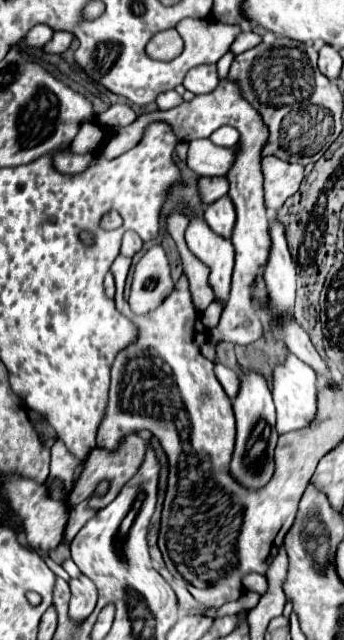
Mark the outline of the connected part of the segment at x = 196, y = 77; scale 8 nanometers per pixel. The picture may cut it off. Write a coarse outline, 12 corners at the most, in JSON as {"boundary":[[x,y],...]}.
{"boundary":[[215,64],[195,66],[183,86],[193,94],[207,94],[219,82]]}

